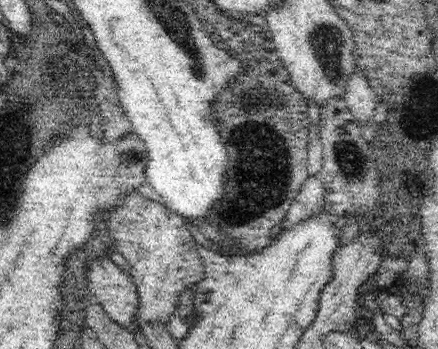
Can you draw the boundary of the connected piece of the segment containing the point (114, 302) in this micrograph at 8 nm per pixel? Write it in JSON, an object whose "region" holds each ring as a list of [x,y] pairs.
{"region":[[[107,257],[93,265],[88,280],[96,304],[125,331],[137,332],[140,299],[128,273]]]}

